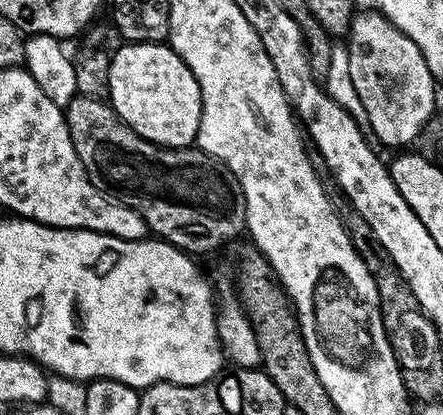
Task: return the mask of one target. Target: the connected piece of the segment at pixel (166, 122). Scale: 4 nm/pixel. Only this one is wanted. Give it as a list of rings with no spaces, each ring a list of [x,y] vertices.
[[[129,43],[111,52],[110,93],[108,99],[118,117],[134,133],[159,147],[190,147],[196,142],[202,97],[200,86],[190,69],[164,43]]]

